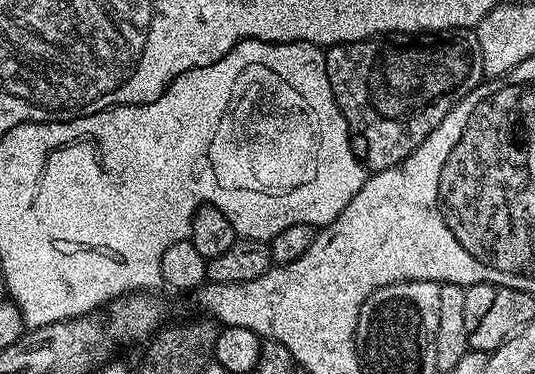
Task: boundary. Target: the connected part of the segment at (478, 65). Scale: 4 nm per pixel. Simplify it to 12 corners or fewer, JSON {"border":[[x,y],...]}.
{"border":[[472,29],[327,48],[352,151],[398,165],[486,79]]}

